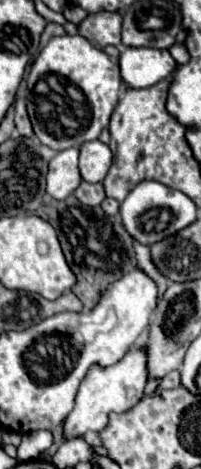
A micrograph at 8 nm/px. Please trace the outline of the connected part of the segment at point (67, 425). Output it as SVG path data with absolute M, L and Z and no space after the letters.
M130 350L116 366L108 366L108 370L96 370L92 366L92 374L84 378L80 390L76 394L76 404L68 418L64 420L64 438L82 438L86 432L102 432L108 426L108 416L112 412L128 412L142 398L146 386L146 362L142 350Z

